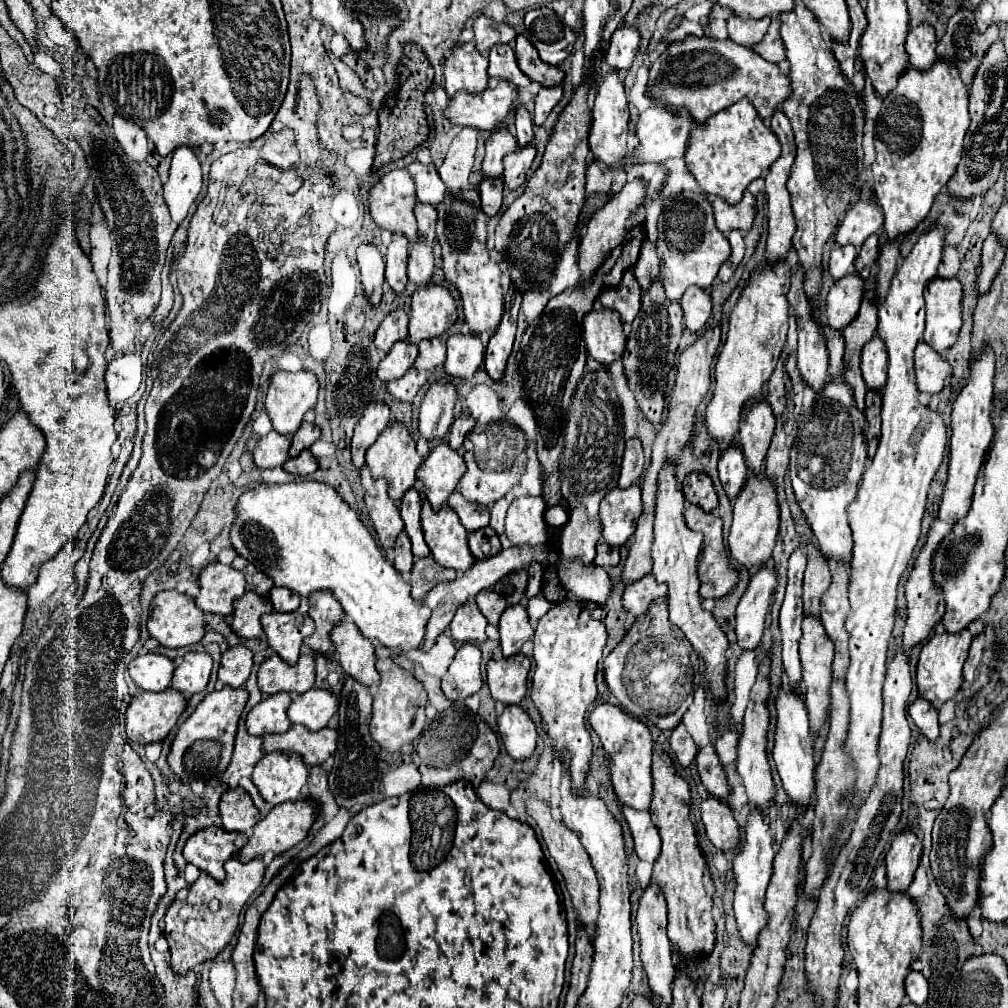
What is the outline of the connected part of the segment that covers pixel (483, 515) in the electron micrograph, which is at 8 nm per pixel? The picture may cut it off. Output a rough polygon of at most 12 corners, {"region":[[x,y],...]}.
{"region":[[458,489],[448,507],[458,513],[466,531],[488,525],[488,509],[466,501]]}

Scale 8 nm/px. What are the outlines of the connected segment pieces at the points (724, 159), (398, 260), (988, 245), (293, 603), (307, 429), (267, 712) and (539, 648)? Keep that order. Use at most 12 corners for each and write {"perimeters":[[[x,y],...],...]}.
{"perimeters":[[[746,99],[690,131],[700,189],[736,205],[780,153]],[[394,233],[386,251],[386,283],[402,293],[408,281],[408,239]],[[990,233],[982,245],[980,295],[988,293],[1004,259],[1004,249]],[[272,587],[270,601],[280,613],[300,607],[300,595]],[[302,423],[292,437],[290,457],[308,449],[318,437],[320,427]],[[274,693],[246,715],[250,735],[286,733],[292,697]],[[584,603],[554,605],[534,633],[530,697],[586,795],[596,665],[608,633]]]}

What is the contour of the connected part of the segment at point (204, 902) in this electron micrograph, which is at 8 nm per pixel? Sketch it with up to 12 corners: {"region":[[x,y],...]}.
{"region":[[262,857],[200,873],[166,911],[170,967],[214,959],[262,883]]}

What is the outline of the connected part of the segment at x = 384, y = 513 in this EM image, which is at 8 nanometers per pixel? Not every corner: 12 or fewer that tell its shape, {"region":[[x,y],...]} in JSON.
{"region":[[386,479],[364,495],[366,509],[384,549],[404,529]]}

